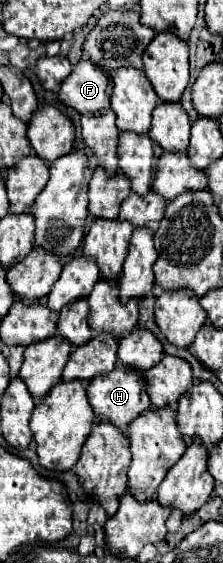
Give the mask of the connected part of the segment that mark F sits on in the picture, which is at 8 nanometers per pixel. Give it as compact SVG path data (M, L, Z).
M82 59L70 77L64 79L58 97L80 115L98 113L110 107L110 79L96 65Z

